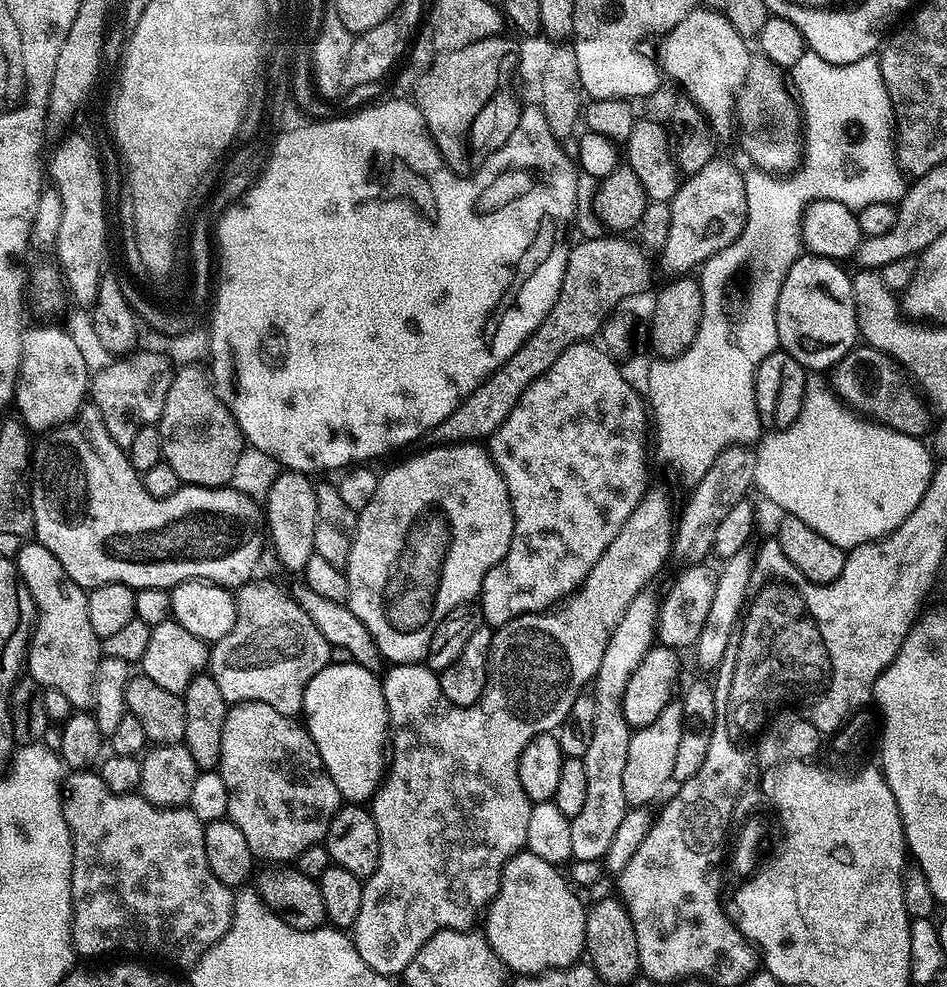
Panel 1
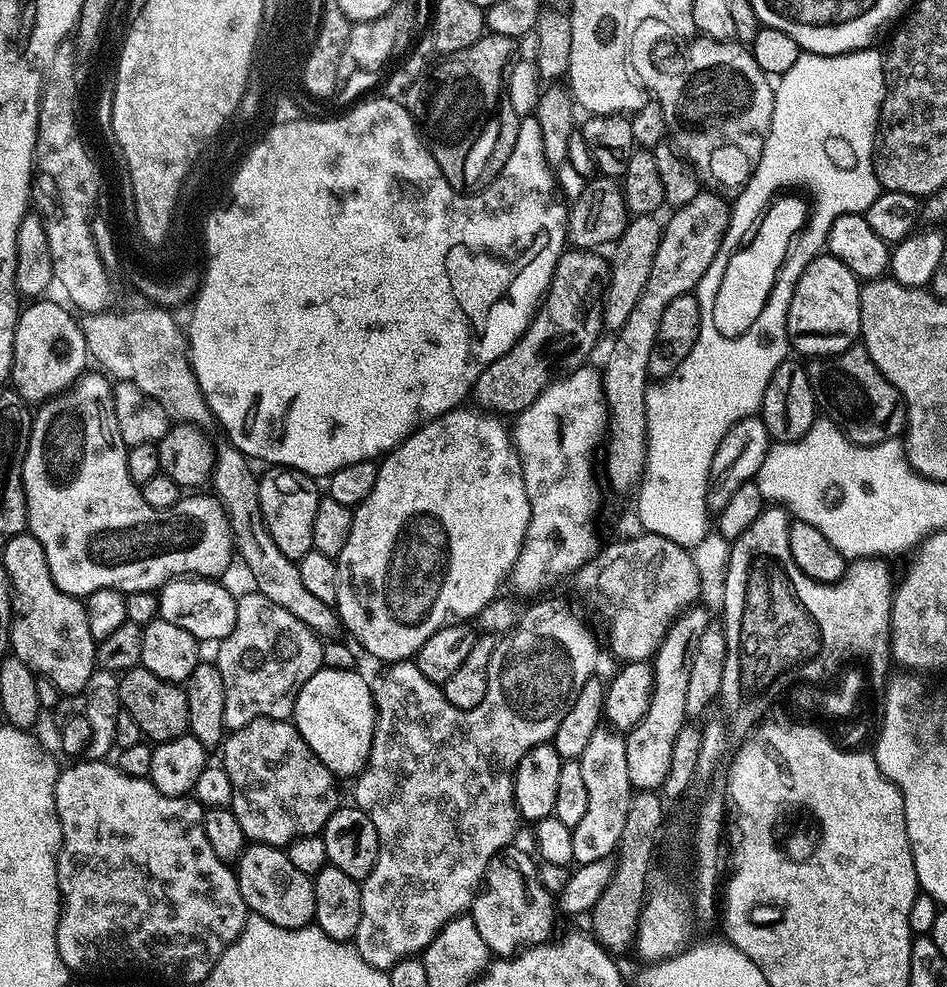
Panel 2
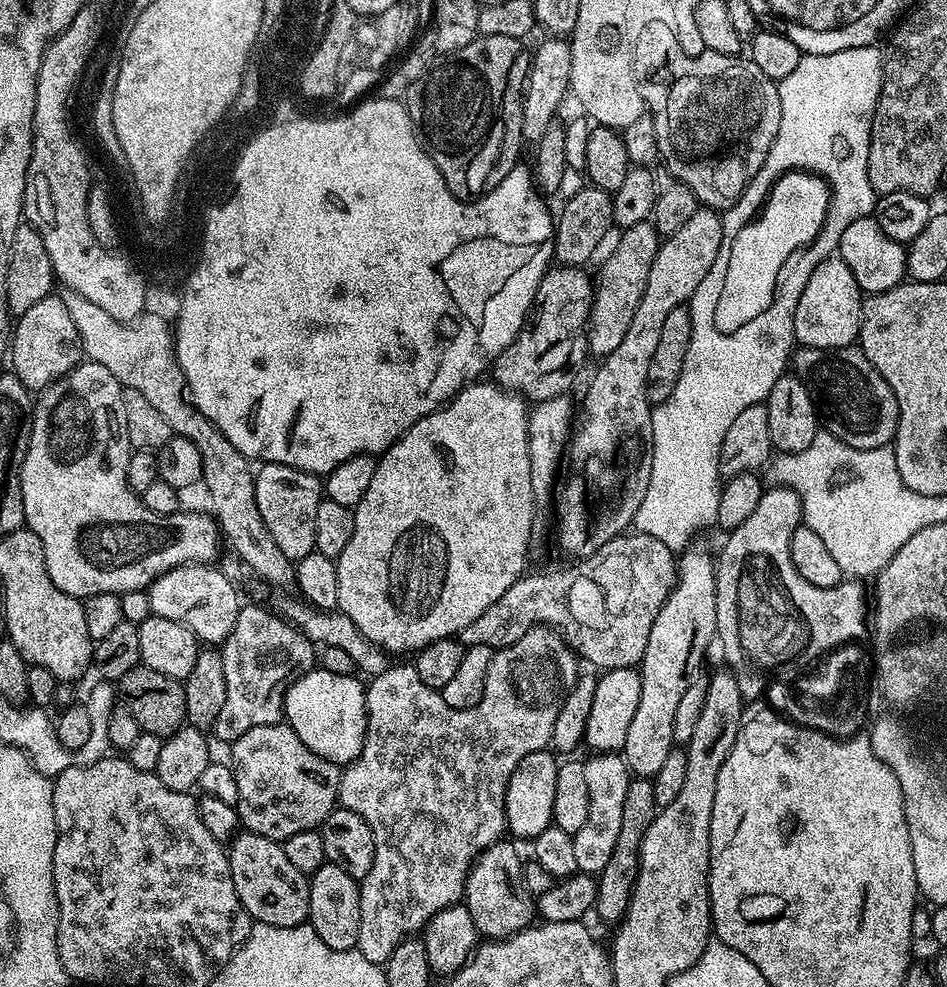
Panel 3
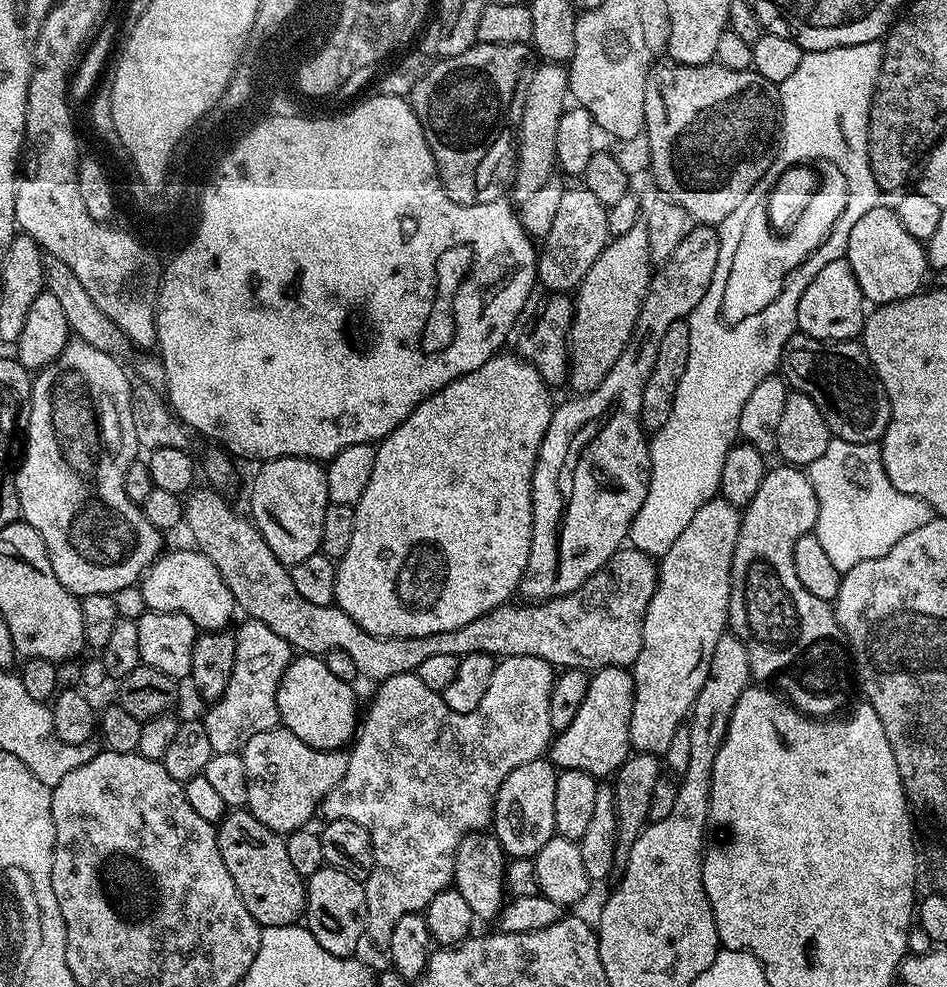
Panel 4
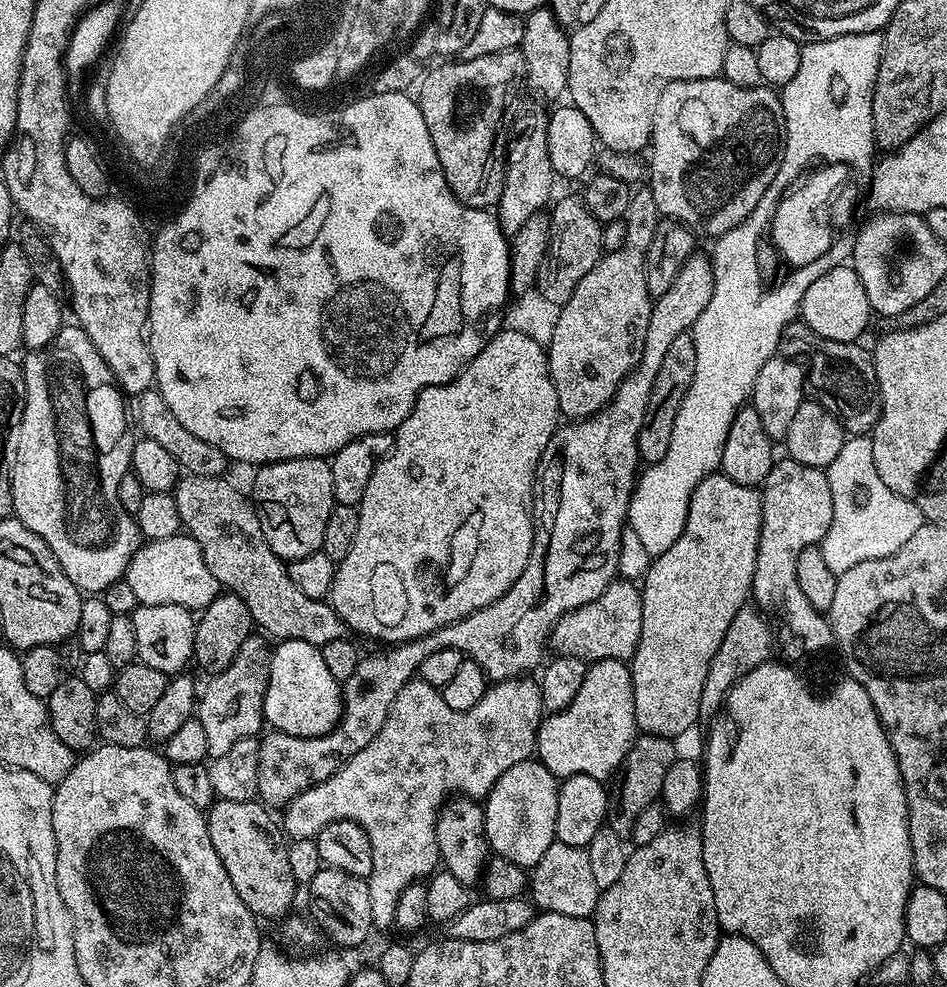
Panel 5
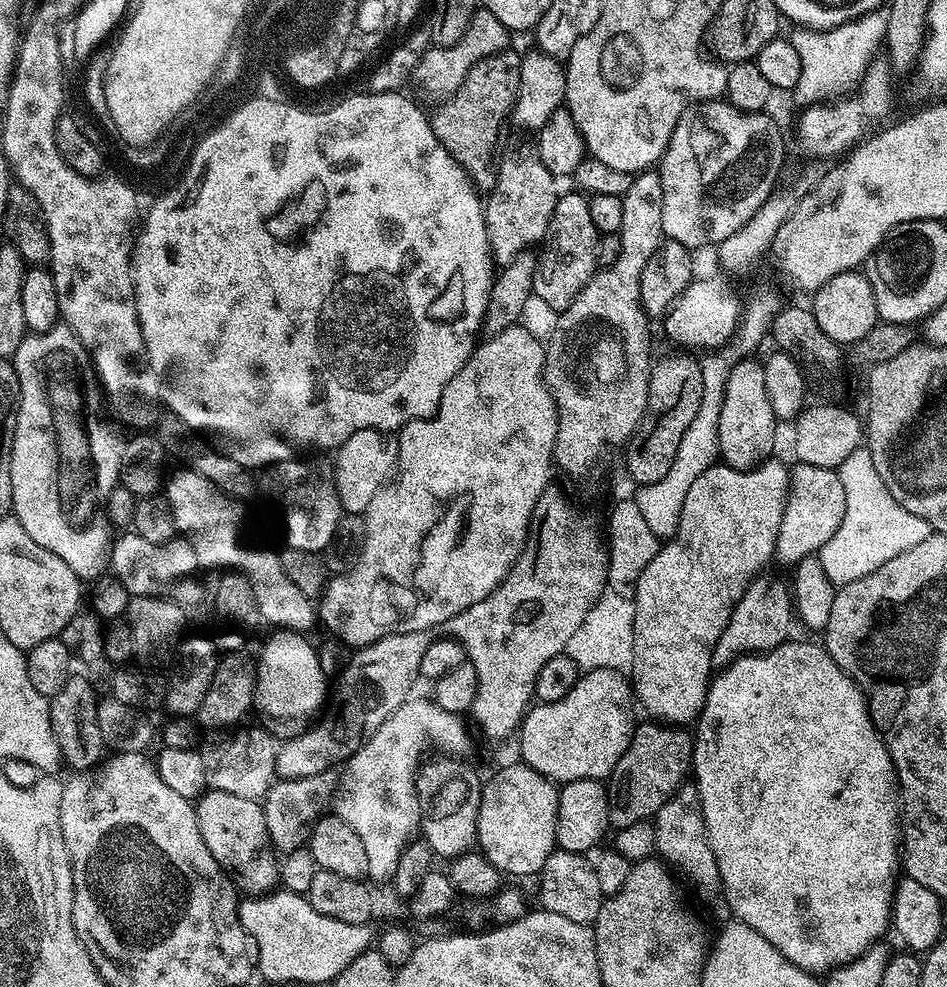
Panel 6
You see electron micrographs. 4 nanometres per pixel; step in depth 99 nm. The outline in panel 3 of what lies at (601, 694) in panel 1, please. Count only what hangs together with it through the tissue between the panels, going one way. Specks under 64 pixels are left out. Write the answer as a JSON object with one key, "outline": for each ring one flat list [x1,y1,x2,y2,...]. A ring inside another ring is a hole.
{"outline":[[606,752,589,757,584,760,584,765,586,783,590,789,590,810,586,814,582,830,578,830,573,836,577,873,580,874,598,874,606,866,606,862,610,862,622,827,622,809,626,803,626,790,630,779,623,755]]}

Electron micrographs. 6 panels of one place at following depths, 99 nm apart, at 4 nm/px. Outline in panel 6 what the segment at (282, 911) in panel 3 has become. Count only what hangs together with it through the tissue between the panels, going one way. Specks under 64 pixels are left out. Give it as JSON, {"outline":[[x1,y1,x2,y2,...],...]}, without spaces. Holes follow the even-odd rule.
{"outline":[[212,788,195,801,194,807,202,842,206,842,210,854,214,854,237,889,252,898,271,893,280,884,281,857,266,828,263,803]]}

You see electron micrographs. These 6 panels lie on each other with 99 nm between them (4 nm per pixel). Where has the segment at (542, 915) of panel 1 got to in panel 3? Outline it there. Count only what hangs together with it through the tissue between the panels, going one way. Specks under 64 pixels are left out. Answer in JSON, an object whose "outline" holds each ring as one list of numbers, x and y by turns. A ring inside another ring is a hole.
{"outline":[[501,838,484,849,468,871,468,880,464,884,462,903,470,910,477,933,488,940,512,936,529,927,538,916,534,896,524,884,524,864,515,846,511,839]]}

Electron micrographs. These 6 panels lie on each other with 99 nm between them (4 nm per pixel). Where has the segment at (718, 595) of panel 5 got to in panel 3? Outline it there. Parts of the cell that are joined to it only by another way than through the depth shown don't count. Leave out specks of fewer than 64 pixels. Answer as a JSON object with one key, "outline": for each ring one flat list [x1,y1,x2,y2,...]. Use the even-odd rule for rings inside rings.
{"outline":[[688,550,679,557,678,560,678,579,672,593,666,598,662,610,658,610,658,618,654,618,654,626,650,626,650,642,646,642,646,654,640,659,638,671,642,682,642,698,638,698,638,710,634,710,634,719,630,722,630,730,626,730,626,742,622,749,624,763,628,765,628,771,636,778,651,778,658,774,660,767,666,763,666,754,670,754,674,747,672,735,674,734,674,710,678,707,678,701,682,699,682,694,686,694,686,686,701,671,700,663,704,660,704,655,708,652,708,647,713,647,714,637,716,636,716,566,714,556,708,552,692,552]]}

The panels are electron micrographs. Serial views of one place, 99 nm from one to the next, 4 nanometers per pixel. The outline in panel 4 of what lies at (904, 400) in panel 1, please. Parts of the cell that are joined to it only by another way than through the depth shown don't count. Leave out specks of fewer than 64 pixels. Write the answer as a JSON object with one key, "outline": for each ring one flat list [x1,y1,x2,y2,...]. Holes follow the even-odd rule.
{"outline":[[803,334,791,336,786,342,784,353,778,365,779,371,782,373,789,389,806,394,814,402,814,406,818,406,818,410,822,414,824,424,828,427,829,433,837,440,845,440,846,442,854,442,855,444,876,444,883,437,886,426,890,422,890,402,886,390,882,386,882,382,878,378,878,374,874,370,874,366,870,362,870,358,864,352,863,343,857,342,855,339,850,340,815,340]]}

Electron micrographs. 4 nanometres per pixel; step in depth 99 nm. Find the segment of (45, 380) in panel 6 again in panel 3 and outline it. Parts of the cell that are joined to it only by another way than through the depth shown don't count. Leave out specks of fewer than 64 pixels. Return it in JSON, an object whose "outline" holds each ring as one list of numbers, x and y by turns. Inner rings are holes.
{"outline":[[81,362,62,378,55,380,50,387,39,393,34,404,32,433,28,439,28,449,24,455,24,461,20,467,24,522,28,529,34,534,38,534,38,538,42,538,42,546,46,554,46,570,50,574,54,586,58,586,58,590,77,598,87,598,103,592,119,594,139,588,147,589,149,584,154,583,159,576,166,574,171,568,181,568,184,564,212,564,215,561,215,556,220,552,220,544,222,548,220,529,215,519,207,511,204,513,181,510,169,516,154,514,154,510,146,510,139,495,130,490,130,486,126,482,126,462,130,455,130,448,126,443,126,433,121,421,117,419,123,417,123,414,124,393,118,378,114,378,114,374,110,374,110,370,106,370,106,366,98,366,91,362]]}

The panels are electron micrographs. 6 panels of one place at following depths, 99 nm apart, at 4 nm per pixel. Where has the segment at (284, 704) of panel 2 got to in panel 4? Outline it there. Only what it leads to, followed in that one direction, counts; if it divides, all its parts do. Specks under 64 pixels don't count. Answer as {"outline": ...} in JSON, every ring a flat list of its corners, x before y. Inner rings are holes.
{"outline":[[251,618,243,621,245,624,240,629,235,629,236,649,234,650,234,670,230,674,230,682,226,690,220,695,220,699,211,705,208,713,202,716,206,726,206,738,210,738,210,746,213,752,218,754,230,754,240,752,245,740,249,740,254,734,262,734,262,730,270,730,280,724,280,711,276,705,278,686,282,682,282,674,287,670,294,659,294,650,270,626]]}

